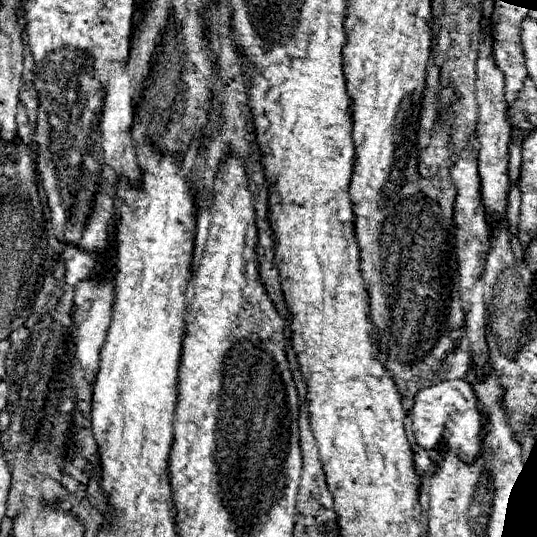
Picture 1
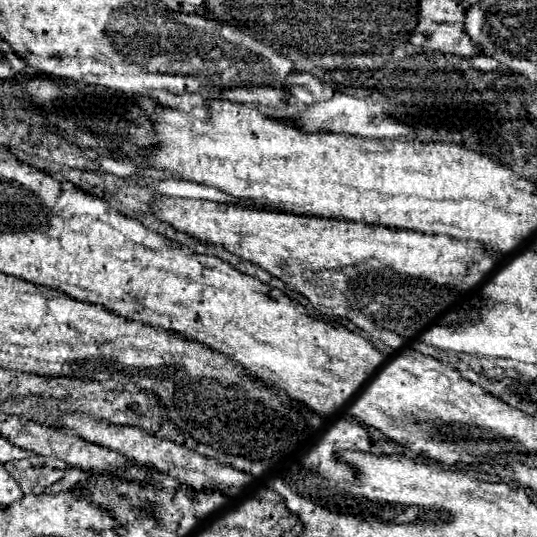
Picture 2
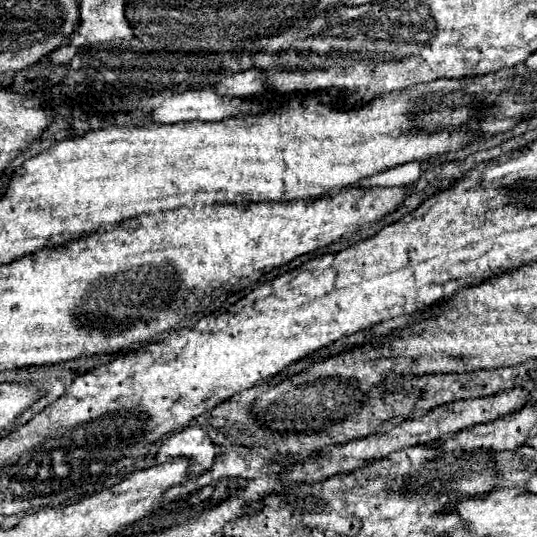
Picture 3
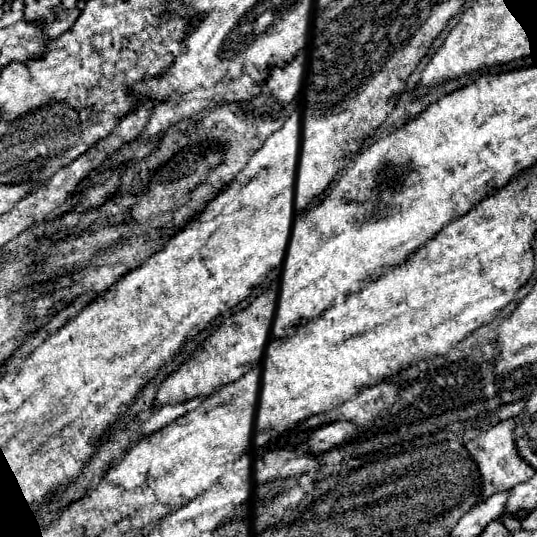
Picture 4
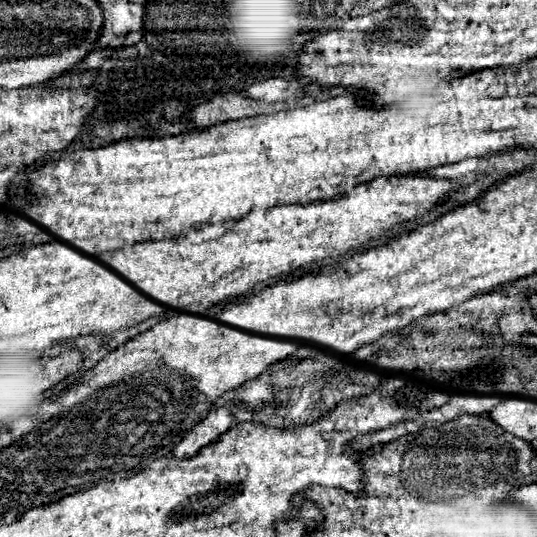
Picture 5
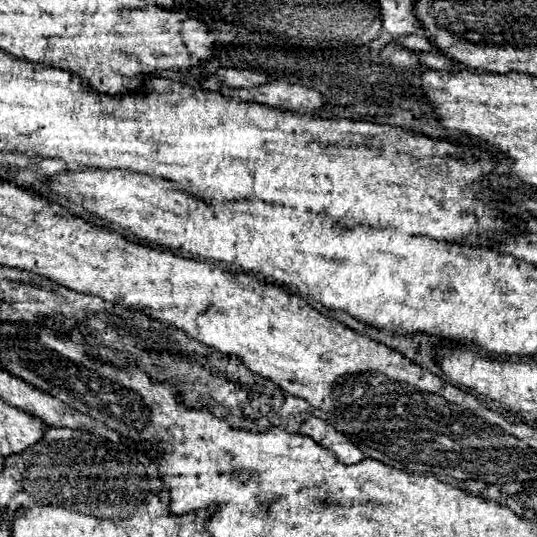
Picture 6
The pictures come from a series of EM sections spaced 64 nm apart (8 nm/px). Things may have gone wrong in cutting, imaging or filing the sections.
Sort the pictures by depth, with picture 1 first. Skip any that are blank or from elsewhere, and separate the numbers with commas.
1, 2, 3, 4, 5, 6

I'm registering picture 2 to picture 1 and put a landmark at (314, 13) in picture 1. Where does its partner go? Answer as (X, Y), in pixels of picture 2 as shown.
(14, 249)

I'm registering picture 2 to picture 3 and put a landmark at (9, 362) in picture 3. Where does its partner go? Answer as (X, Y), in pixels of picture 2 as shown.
(521, 355)

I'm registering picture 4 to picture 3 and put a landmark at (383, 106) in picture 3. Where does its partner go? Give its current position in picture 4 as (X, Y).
(230, 458)

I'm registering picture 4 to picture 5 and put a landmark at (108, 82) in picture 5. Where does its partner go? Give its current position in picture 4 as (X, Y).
(477, 399)

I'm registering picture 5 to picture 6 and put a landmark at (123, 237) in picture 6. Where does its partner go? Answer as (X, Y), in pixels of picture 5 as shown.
(408, 239)

